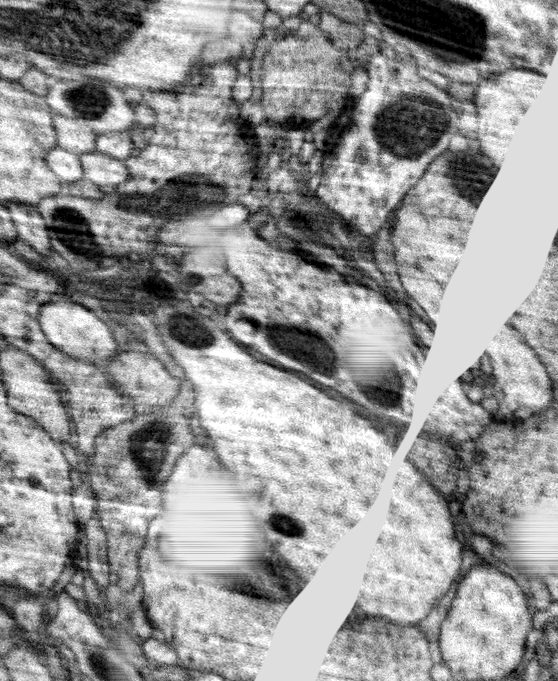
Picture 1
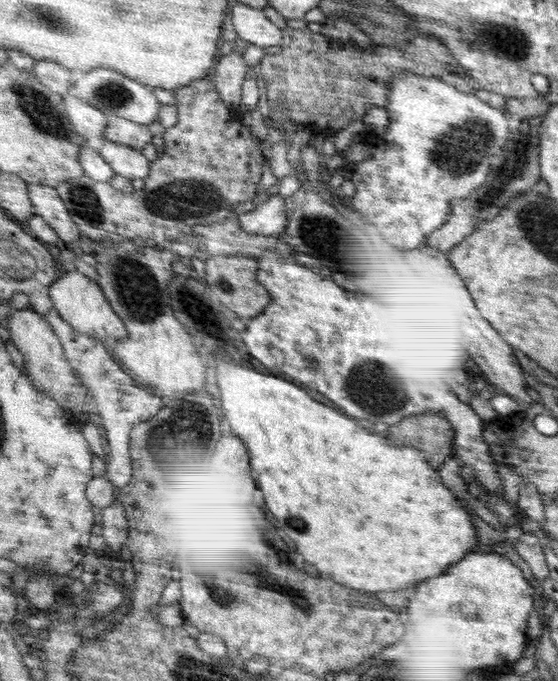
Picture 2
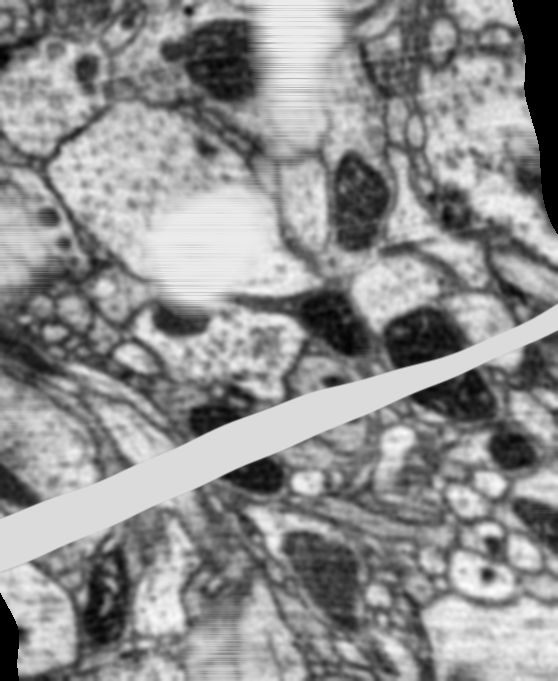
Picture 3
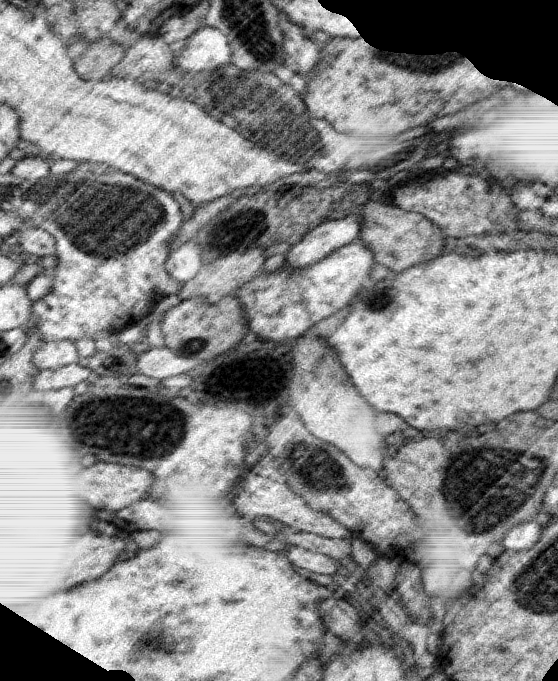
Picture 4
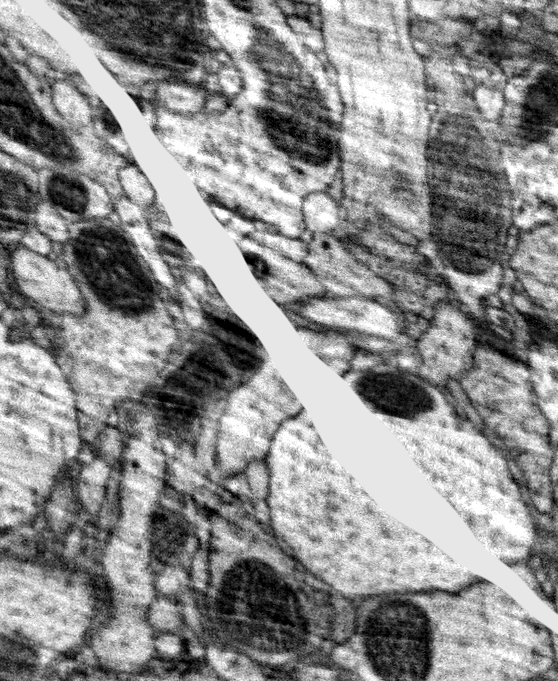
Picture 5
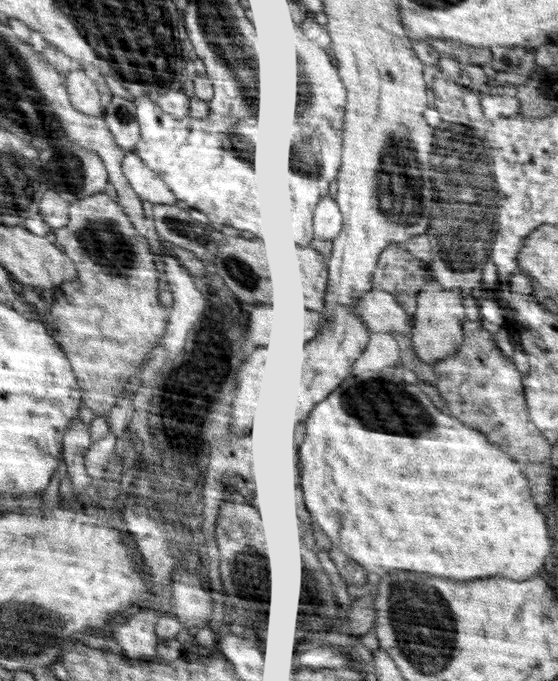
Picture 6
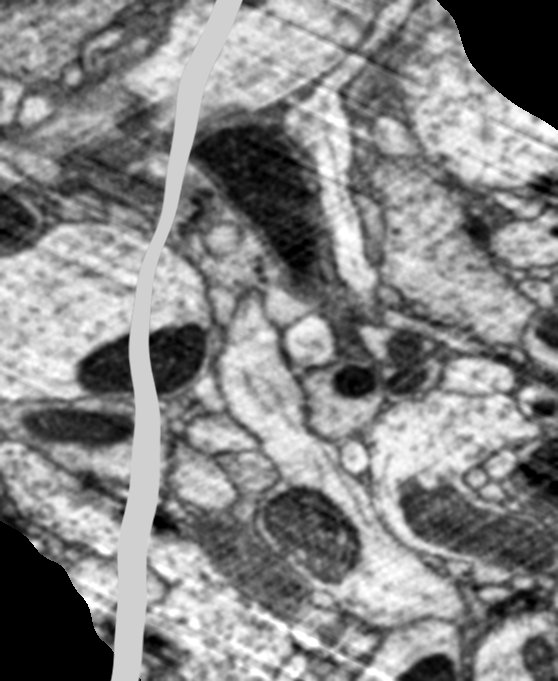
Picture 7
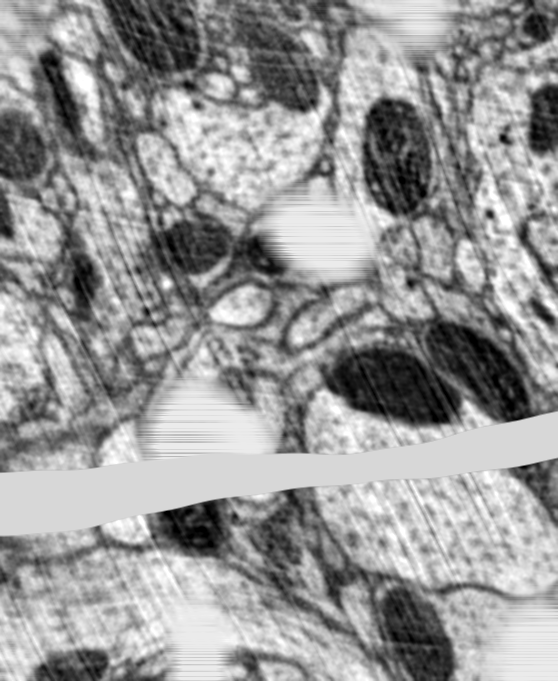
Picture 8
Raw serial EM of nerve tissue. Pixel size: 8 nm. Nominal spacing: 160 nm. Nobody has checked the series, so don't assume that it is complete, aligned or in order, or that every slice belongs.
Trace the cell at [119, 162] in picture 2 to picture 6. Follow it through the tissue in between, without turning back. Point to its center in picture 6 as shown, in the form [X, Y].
[144, 181]

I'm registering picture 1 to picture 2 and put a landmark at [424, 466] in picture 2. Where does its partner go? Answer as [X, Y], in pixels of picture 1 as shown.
[436, 468]

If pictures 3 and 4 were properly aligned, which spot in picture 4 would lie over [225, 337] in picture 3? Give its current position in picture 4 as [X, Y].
[309, 293]

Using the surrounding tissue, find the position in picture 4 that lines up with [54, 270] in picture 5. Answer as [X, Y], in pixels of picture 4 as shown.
[87, 473]

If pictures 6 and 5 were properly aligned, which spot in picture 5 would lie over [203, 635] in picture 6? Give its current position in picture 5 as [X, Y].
[204, 655]

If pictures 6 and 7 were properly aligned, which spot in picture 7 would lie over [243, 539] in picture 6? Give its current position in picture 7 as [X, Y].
[148, 178]

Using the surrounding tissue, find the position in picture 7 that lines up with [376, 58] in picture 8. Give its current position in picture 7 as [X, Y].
[387, 587]

